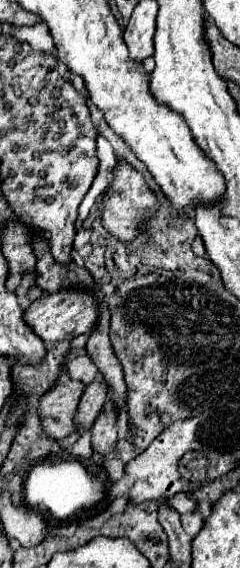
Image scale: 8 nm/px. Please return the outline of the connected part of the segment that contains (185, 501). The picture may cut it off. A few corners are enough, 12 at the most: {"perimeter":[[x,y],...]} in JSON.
{"perimeter":[[188,493],[168,499],[178,513],[194,511],[196,501]]}

